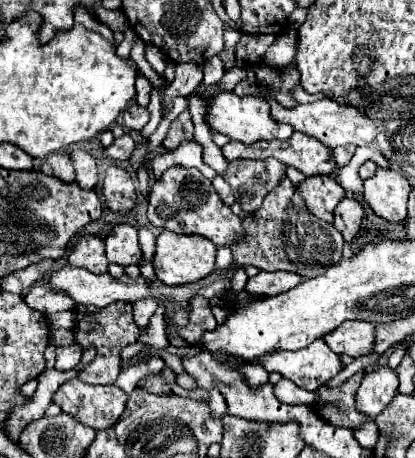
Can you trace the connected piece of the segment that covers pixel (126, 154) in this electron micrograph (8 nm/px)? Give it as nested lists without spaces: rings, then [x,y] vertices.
[[[124,134],[122,138],[116,138],[112,142],[112,146],[106,148],[106,154],[114,160],[126,160],[126,158],[130,158],[132,150],[134,150],[134,140],[130,134]]]

